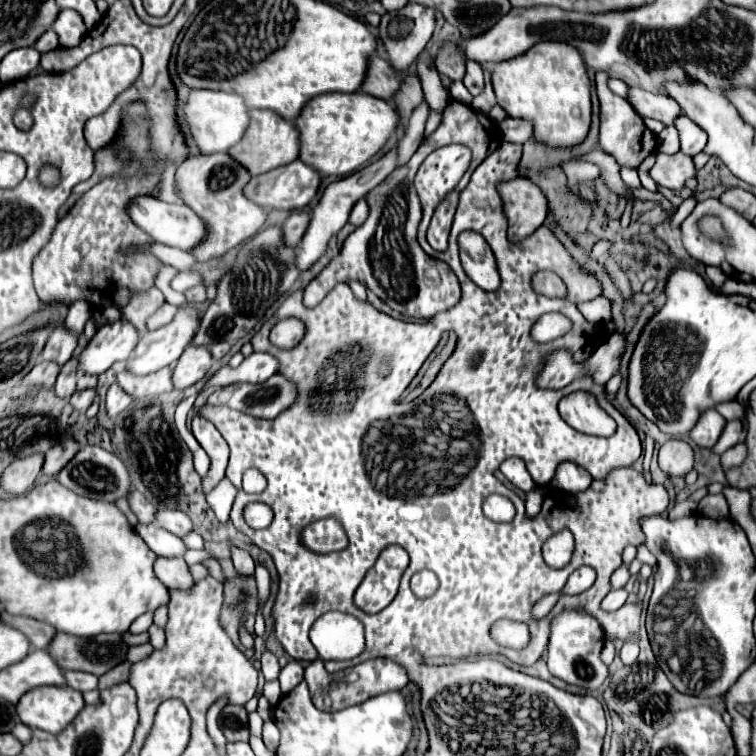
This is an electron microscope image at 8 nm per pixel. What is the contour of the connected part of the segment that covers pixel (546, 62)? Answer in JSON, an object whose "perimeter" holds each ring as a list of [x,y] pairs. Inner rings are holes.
{"perimeter":[[[543,41],[533,45],[523,55],[517,55],[513,59],[501,61],[493,67],[493,89],[497,95],[497,103],[507,111],[507,115],[529,119],[535,127],[533,137],[555,147],[571,147],[585,139],[591,123],[591,87],[585,63],[581,59],[581,53],[567,45],[567,43],[551,43]]]}

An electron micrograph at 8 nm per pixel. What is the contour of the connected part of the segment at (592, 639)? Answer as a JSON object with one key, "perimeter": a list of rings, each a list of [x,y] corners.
{"perimeter":[[[565,611],[557,615],[551,627],[551,639],[549,639],[549,651],[547,651],[547,663],[549,663],[551,675],[563,679],[565,683],[571,683],[589,691],[599,689],[609,675],[609,665],[601,661],[603,643],[605,643],[603,631],[591,615],[585,615],[583,611]]]}

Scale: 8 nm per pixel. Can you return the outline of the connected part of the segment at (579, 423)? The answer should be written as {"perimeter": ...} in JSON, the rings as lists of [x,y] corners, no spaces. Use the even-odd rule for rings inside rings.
{"perimeter":[[[575,391],[561,399],[559,413],[573,429],[583,431],[587,435],[609,437],[617,429],[613,417],[609,417],[605,409],[599,407],[595,395],[587,391]]]}

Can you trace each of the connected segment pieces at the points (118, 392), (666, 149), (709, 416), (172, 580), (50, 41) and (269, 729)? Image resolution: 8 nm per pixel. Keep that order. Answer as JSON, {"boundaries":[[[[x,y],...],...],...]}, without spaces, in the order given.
{"boundaries":[[[[113,383],[113,385],[109,387],[109,391],[107,391],[107,413],[109,413],[109,417],[119,415],[119,413],[125,411],[131,403],[133,403],[133,399],[131,399],[117,383]]],[[[665,129],[659,133],[659,149],[663,153],[677,153],[679,151],[679,131]]],[[[709,409],[701,415],[697,425],[691,429],[691,439],[699,447],[711,449],[717,443],[717,439],[721,437],[725,425],[727,425],[727,419],[723,415],[719,415],[715,409]]],[[[157,557],[155,575],[169,589],[185,589],[185,587],[193,585],[193,577],[191,577],[183,557]]],[[[49,29],[43,37],[39,37],[39,41],[35,43],[35,49],[39,53],[47,53],[47,51],[53,51],[59,47],[59,39],[57,39],[57,33],[53,33],[53,29]]],[[[271,719],[263,723],[263,741],[265,741],[265,745],[267,745],[271,751],[277,749],[277,743],[279,743],[279,731],[277,731],[277,725],[275,725]]]]}

